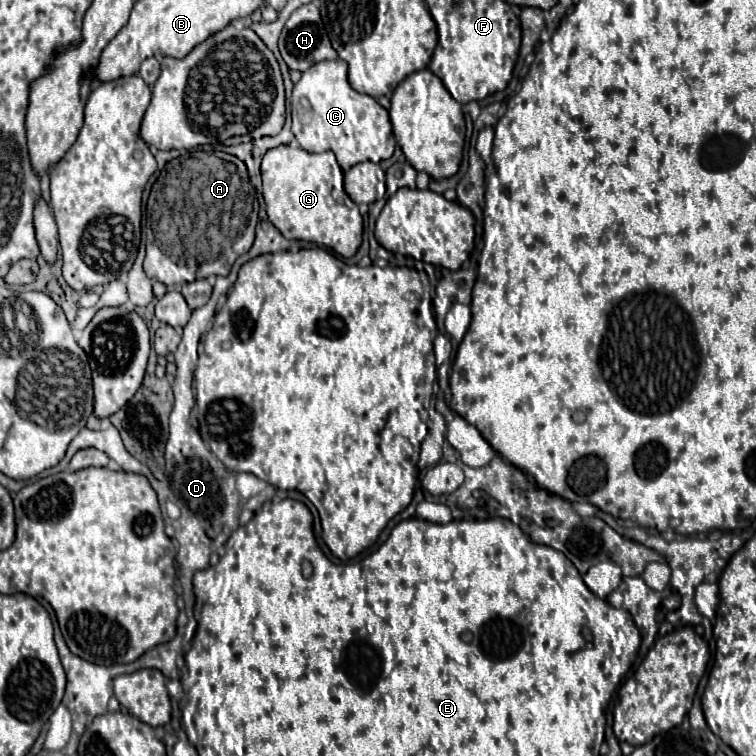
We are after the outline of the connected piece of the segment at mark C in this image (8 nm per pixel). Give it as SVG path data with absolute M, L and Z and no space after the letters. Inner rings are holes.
M318 62L302 72L302 78L292 90L292 132L306 152L332 150L342 170L354 164L372 160L388 160L396 148L388 110L382 108L372 96L356 92L346 78L346 62Z

